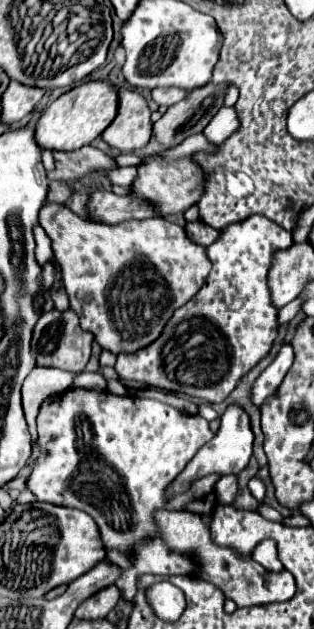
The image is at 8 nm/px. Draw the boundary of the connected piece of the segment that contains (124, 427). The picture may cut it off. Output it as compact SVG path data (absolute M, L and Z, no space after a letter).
M68 389L64 391L62 395L54 395L50 399L46 399L46 403L42 405L42 411L38 415L38 437L40 437L40 445L42 449L46 449L46 455L42 455L32 471L32 475L28 477L28 489L38 497L38 501L46 501L46 503L52 503L52 505L64 505L64 507L74 507L74 509L80 509L80 511L86 511L98 525L100 529L100 535L102 535L102 541L108 549L120 549L122 553L126 553L126 557L130 559L132 567L130 569L122 569L118 579L116 579L116 587L122 591L122 597L124 601L128 603L134 603L134 595L136 595L136 579L140 573L162 573L162 575L194 575L194 569L196 569L196 561L192 559L192 555L188 553L180 553L180 551L174 551L170 549L164 541L162 541L162 535L156 531L156 521L154 521L154 513L158 509L166 509L166 511L192 511L196 515L210 515L214 505L218 505L218 497L214 493L214 485L216 481L222 477L219 474L211 474L202 477L199 483L194 483L188 491L184 494L170 497L166 495L168 493L168 485L182 473L182 469L190 463L190 459L196 455L196 451L208 443L208 439L214 437L214 433L210 431L208 427L208 421L200 415L186 415L166 403L160 403L160 401L154 401L154 399L140 399L140 397L116 397L108 391L102 391L102 393L96 393L96 391L84 391L84 389Z

